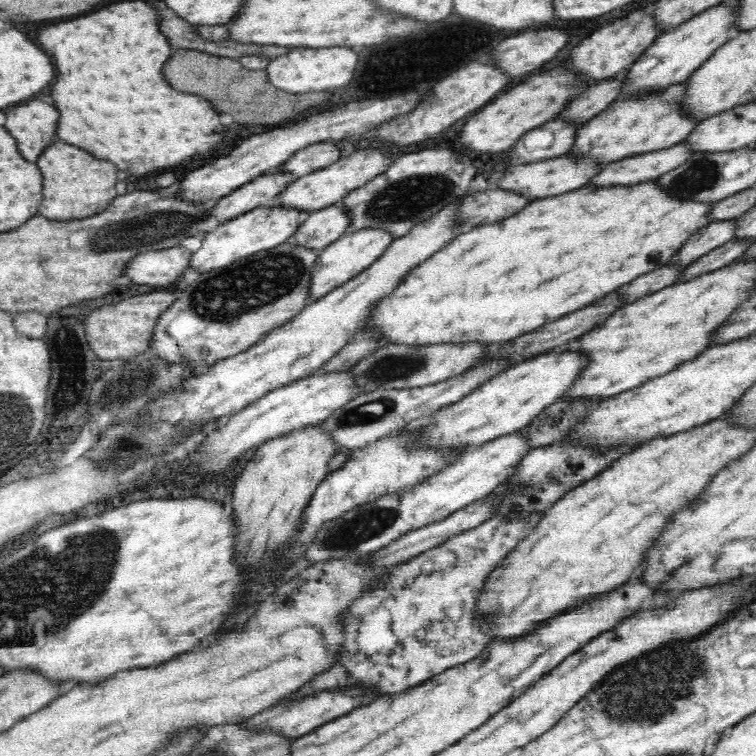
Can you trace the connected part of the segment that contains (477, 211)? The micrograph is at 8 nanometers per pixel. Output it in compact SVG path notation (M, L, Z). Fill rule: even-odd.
M487 188L466 195L458 206L460 229L466 233L477 226L489 225L520 212L532 200L520 193L497 188Z

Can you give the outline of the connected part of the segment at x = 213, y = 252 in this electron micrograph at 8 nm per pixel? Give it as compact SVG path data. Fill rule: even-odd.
M273 203L270 206L262 205L253 208L232 220L220 223L213 231L206 234L202 247L192 254L190 267L197 269L200 273L205 273L228 266L239 258L246 258L261 250L270 250L272 247L280 246L298 230L300 212L300 209L282 207Z

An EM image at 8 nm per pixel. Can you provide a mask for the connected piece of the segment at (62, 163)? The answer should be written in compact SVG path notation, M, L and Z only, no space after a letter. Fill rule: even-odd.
M54 142L38 158L38 168L44 176L44 200L40 204L40 214L50 220L88 218L106 210L116 192L118 168L112 162L92 158L88 152L68 146L64 142ZM74 212L74 214L72 214Z

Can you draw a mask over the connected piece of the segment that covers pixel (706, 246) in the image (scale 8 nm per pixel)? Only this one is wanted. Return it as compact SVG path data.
M735 220L710 221L670 258L668 265L680 265L680 267L686 268L691 262L698 260L716 247L733 240L735 238L734 230L736 230Z

